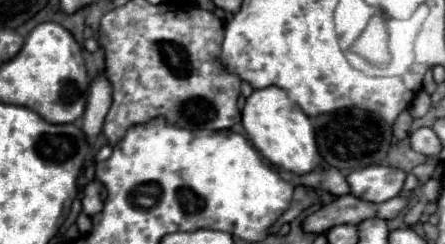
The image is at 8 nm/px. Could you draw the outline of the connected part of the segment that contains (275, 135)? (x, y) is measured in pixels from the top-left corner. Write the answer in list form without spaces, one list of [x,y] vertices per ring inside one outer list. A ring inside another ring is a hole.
[[[267,87],[267,89],[253,91],[251,97],[247,97],[245,101],[241,121],[251,143],[273,165],[295,175],[307,175],[317,169],[327,169],[327,163],[319,159],[319,151],[315,143],[315,129],[309,117],[299,109],[299,105],[283,89]]]

